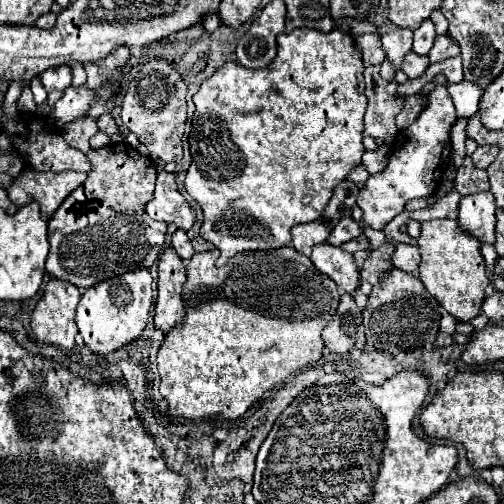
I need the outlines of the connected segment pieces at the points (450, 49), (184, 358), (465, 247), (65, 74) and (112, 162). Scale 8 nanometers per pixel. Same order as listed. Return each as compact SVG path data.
M446 34L436 36L434 46L429 51L428 57L430 64L434 64L458 55L460 55L458 43L450 35Z
M292 246L240 252L220 268L216 268L216 254L216 250L208 250L196 252L190 258L188 280L182 290L186 316L166 334L158 350L158 372L162 378L160 394L170 404L170 416L196 420L200 416L208 418L220 414L226 420L238 420L256 400L264 396L264 392L284 382L288 376L310 368L322 358L324 342L320 332L338 308L338 286L318 272L308 256L298 254Z
M444 218L422 222L418 248L422 254L418 276L424 282L426 290L460 322L468 322L478 316L480 304L484 300L484 288L490 284L484 272L480 242L474 236L468 236L456 220Z
M64 66L64 68L48 68L38 76L38 80L42 82L46 92L52 92L52 90L66 88L72 82L72 74L70 74L68 66Z
M108 144L90 150L92 172L48 220L50 254L46 270L60 280L86 290L106 278L136 268L150 268L164 246L166 224L152 220L144 206L152 200L156 166L128 144Z

